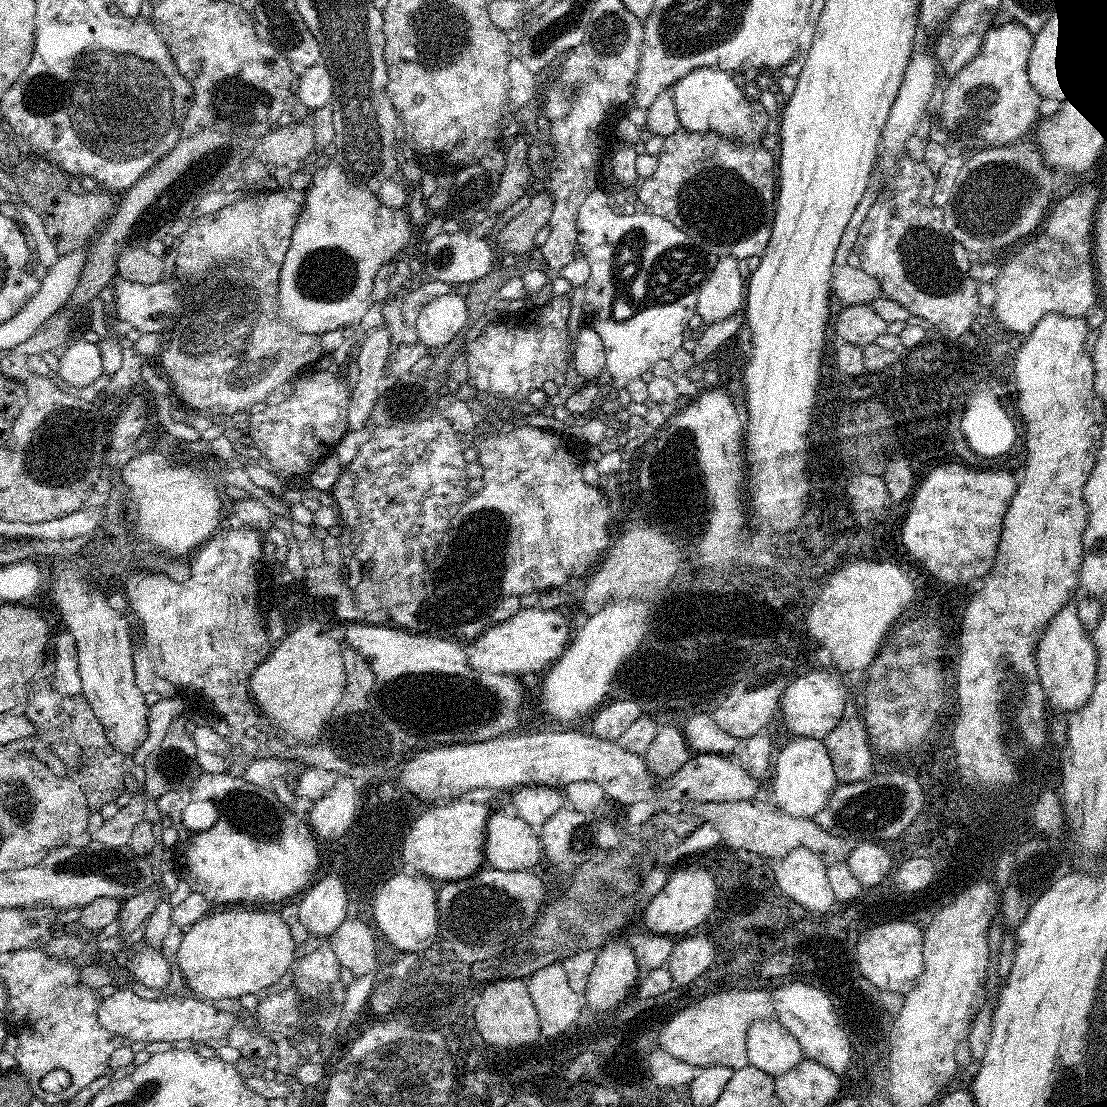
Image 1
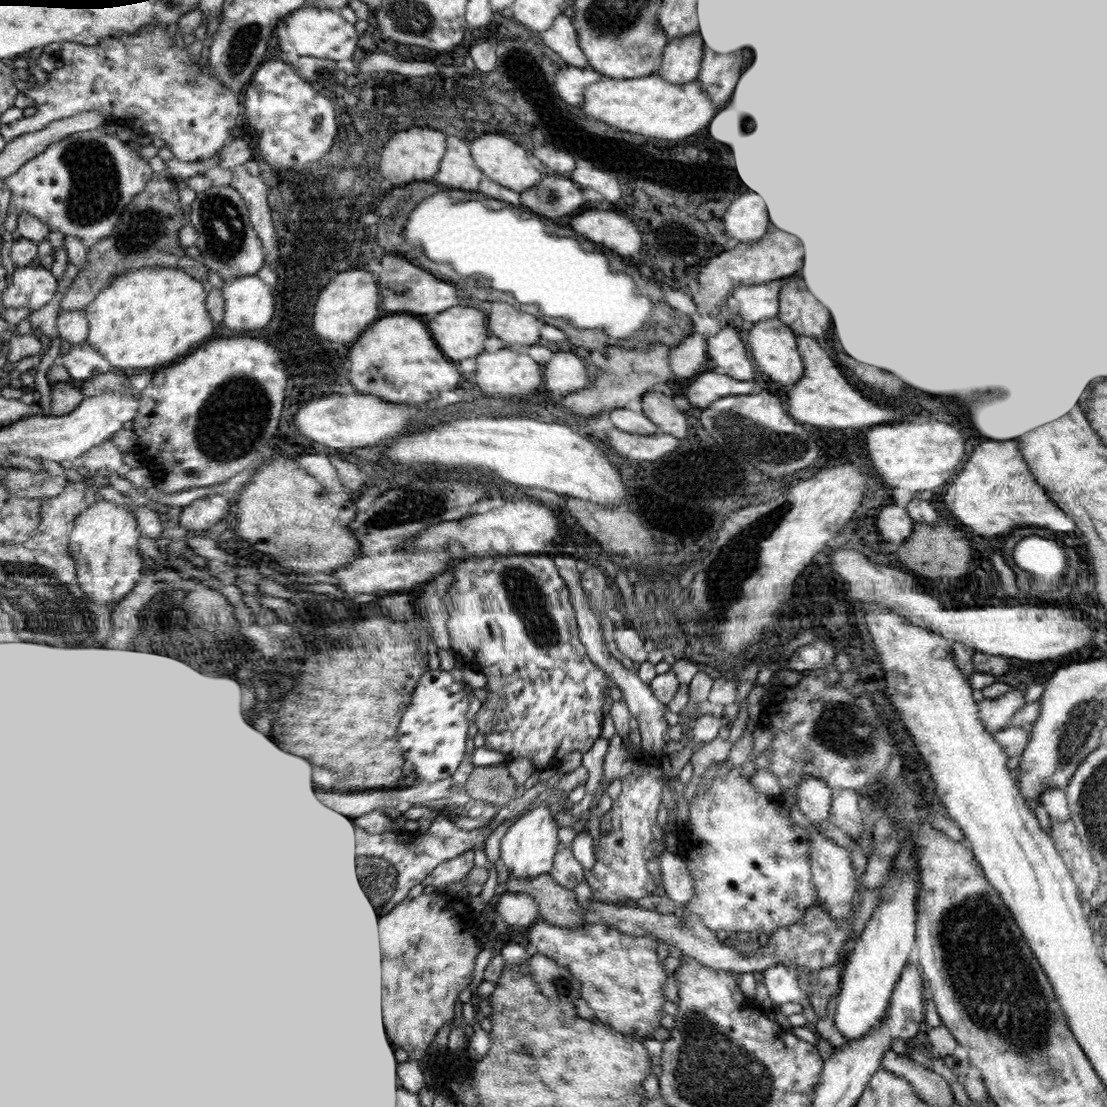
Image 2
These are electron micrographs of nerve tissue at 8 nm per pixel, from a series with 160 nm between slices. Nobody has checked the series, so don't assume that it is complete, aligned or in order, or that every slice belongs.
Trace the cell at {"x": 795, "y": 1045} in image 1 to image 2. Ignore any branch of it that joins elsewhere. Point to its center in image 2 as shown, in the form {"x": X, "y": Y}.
{"x": 682, "y": 57}

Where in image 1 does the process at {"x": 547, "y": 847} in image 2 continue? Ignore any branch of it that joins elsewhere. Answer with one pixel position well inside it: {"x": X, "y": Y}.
{"x": 440, "y": 321}

